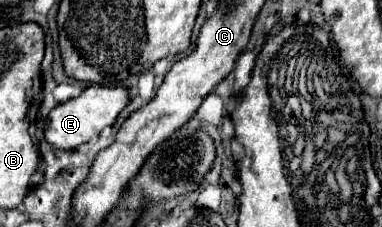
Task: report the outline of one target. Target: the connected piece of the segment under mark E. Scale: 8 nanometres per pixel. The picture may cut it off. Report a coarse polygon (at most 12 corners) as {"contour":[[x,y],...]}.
{"contour":[[90,85],[48,113],[44,139],[76,149],[114,125],[128,89]]}

